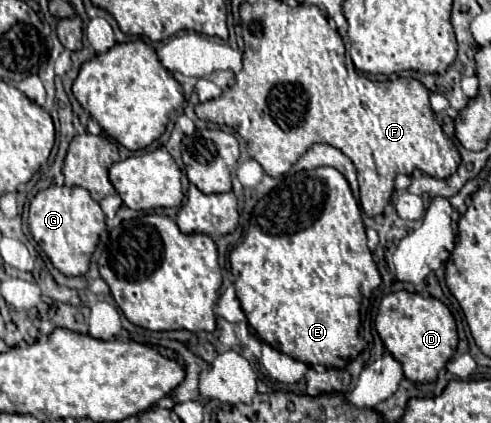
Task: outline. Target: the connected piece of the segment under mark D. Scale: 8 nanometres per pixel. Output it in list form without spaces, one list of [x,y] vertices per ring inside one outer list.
[[[405,290],[387,294],[379,304],[375,328],[391,356],[401,362],[403,374],[411,382],[433,382],[439,370],[445,368],[445,364],[457,350],[455,320],[447,306],[433,296],[425,298],[421,294],[411,294]]]

